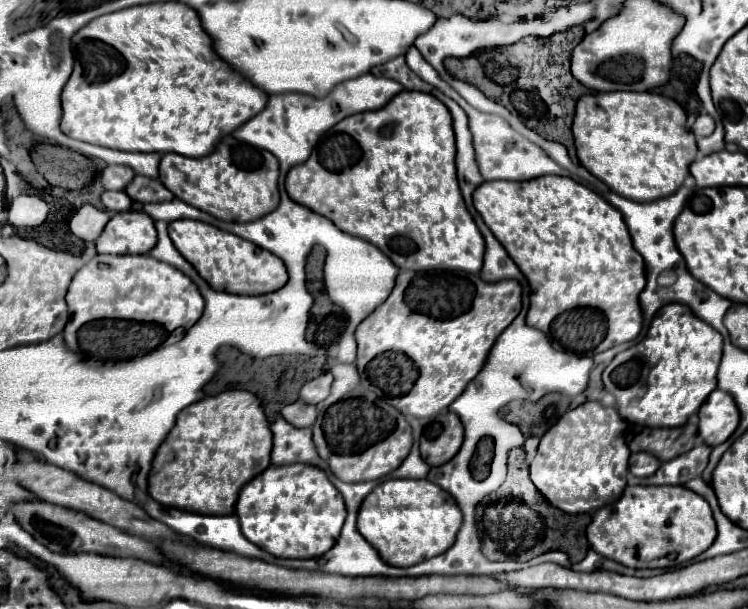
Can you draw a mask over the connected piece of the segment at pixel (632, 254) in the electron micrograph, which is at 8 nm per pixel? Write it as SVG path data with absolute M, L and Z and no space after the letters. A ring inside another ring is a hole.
M546 175L546 177L536 177L530 181L484 181L482 187L478 187L474 191L474 207L478 209L478 213L482 215L484 223L490 227L490 231L494 233L494 237L506 247L508 255L514 259L514 263L518 265L518 269L526 275L532 295L530 295L530 309L528 309L528 317L526 323L530 327L536 327L538 331L542 331L548 341L554 345L554 349L558 351L566 351L570 355L586 355L586 357L594 357L596 353L602 353L614 345L620 343L628 343L634 341L640 331L642 331L642 309L640 309L640 293L646 287L646 267L644 267L644 259L642 255L634 249L630 233L626 229L624 217L616 211L616 207L612 207L608 201L604 201L598 193L590 191L588 187L576 183L570 177L556 177L556 175ZM576 309L584 309L584 317L560 317L560 315L574 315L572 311Z

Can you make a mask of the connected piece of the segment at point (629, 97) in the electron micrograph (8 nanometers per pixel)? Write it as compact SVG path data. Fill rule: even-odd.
M590 93L582 95L576 103L572 123L576 155L580 163L612 191L634 201L654 201L674 193L688 177L688 167L696 159L696 139L686 125L684 109L670 97L658 93Z

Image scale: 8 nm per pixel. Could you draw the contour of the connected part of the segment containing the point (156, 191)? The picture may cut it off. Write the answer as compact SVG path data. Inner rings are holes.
M136 175L134 183L130 183L130 187L126 187L126 193L134 201L140 201L140 203L174 199L174 195L158 179L150 179L150 177L144 177L144 175Z

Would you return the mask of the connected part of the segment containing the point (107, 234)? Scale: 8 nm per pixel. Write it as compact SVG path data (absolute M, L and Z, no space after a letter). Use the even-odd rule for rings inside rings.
M144 211L116 213L98 237L98 253L150 253L156 245L154 219Z

